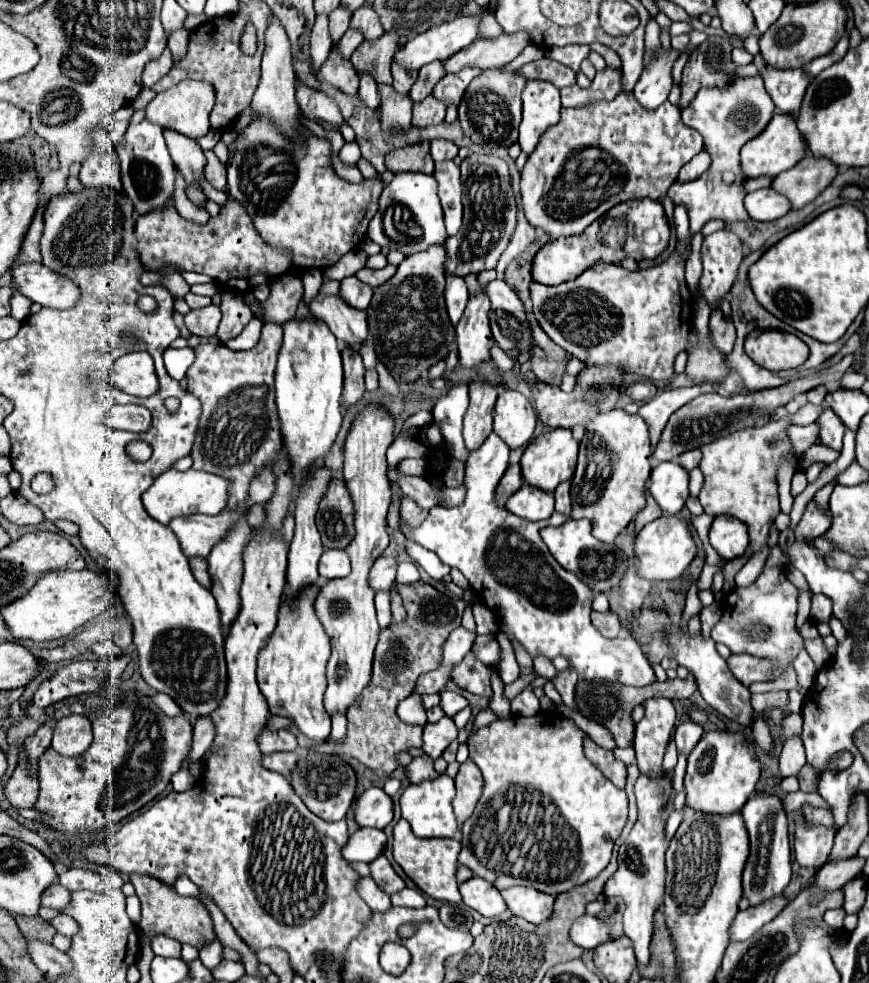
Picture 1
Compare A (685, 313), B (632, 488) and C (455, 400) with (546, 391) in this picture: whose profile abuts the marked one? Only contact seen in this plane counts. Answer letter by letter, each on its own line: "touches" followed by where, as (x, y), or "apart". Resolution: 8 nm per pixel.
A: touches (607, 365)
B: touches (598, 414)
C: apart

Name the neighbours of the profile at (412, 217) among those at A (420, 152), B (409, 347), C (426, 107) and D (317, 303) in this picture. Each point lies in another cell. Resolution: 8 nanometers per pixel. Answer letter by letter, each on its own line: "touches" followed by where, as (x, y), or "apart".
A: touches (412, 170)
B: touches (425, 249)
C: apart
D: apart

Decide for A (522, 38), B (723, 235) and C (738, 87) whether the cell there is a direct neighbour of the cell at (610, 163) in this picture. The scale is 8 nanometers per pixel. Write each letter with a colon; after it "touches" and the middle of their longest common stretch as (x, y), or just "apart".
A: apart
B: apart
C: touches (694, 129)

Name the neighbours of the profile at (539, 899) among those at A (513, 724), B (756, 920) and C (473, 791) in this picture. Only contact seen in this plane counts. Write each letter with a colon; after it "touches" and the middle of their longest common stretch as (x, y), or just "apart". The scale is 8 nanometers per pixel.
A: touches (529, 886)
B: apart
C: apart

